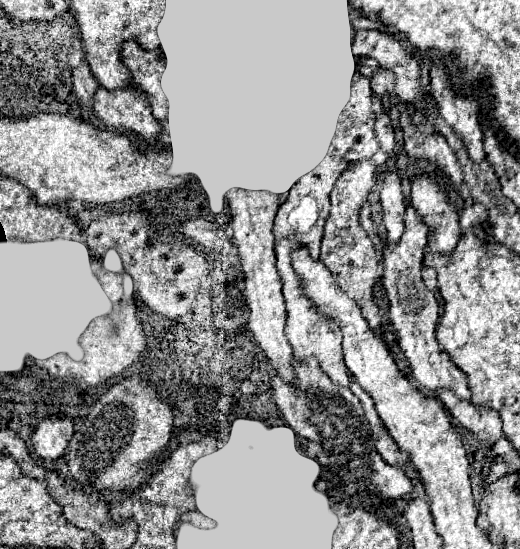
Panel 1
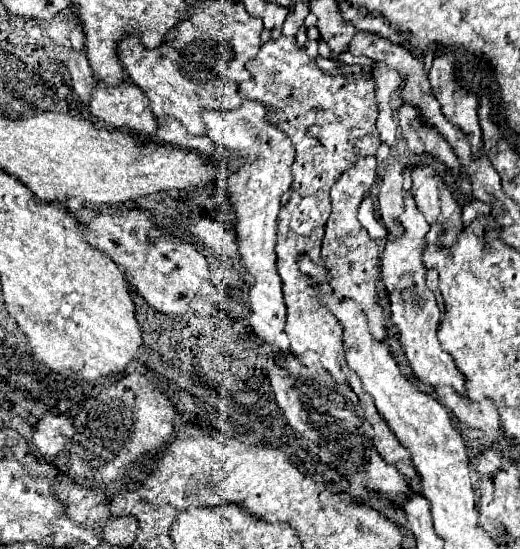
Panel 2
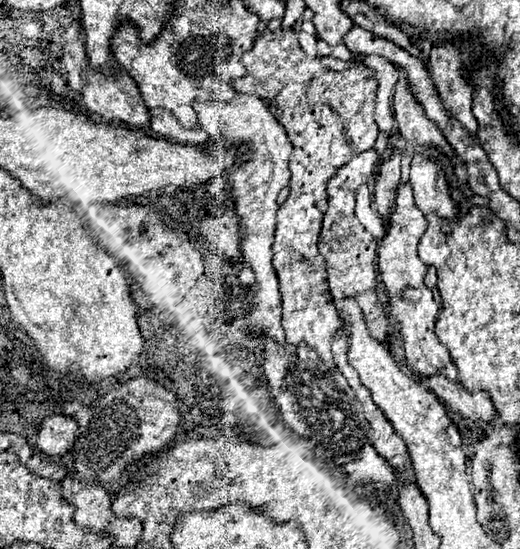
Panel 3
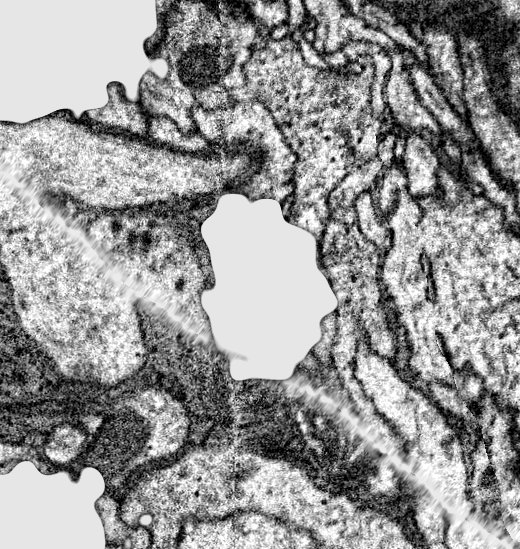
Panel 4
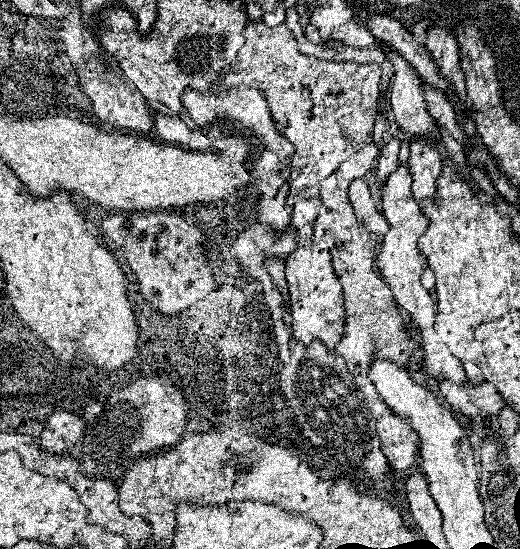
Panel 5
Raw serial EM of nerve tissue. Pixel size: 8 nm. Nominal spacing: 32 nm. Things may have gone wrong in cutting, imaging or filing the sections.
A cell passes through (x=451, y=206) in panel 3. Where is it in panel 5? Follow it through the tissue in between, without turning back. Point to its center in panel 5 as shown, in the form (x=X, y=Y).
(x=425, y=162)

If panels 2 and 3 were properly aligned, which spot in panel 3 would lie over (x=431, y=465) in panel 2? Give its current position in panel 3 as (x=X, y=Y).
(x=427, y=460)

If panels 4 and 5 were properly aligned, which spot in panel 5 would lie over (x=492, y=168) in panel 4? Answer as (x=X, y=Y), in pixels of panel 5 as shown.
(x=496, y=177)

